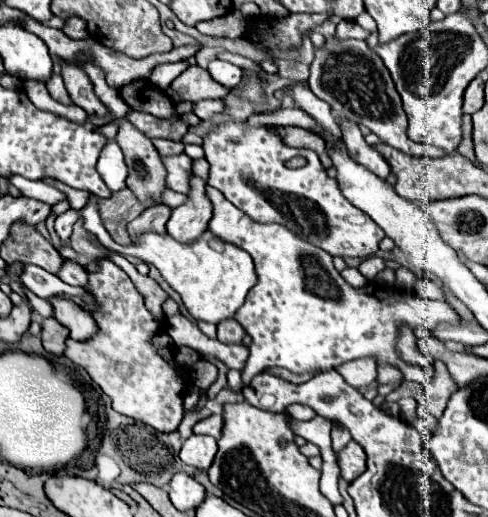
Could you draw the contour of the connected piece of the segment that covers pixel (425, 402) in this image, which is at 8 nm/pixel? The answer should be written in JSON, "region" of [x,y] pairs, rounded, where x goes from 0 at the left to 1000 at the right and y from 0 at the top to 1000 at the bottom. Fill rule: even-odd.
{"region":[[[891,700],[891,723],[883,735],[883,747],[875,747],[859,762],[859,805],[875,809],[900,809],[916,785],[920,766],[936,754],[936,743],[924,735],[914,708],[904,700]]]}

